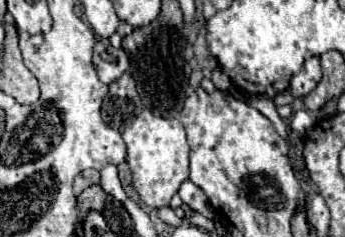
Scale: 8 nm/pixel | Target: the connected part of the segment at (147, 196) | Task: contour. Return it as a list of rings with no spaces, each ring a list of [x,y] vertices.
[[[144,109],[136,121],[124,131],[124,143],[128,147],[126,151],[126,163],[134,169],[132,171],[132,185],[140,199],[150,207],[164,207],[170,203],[172,195],[178,191],[180,183],[188,179],[188,143],[186,143],[186,131],[178,119],[164,119],[152,115],[150,109]]]

